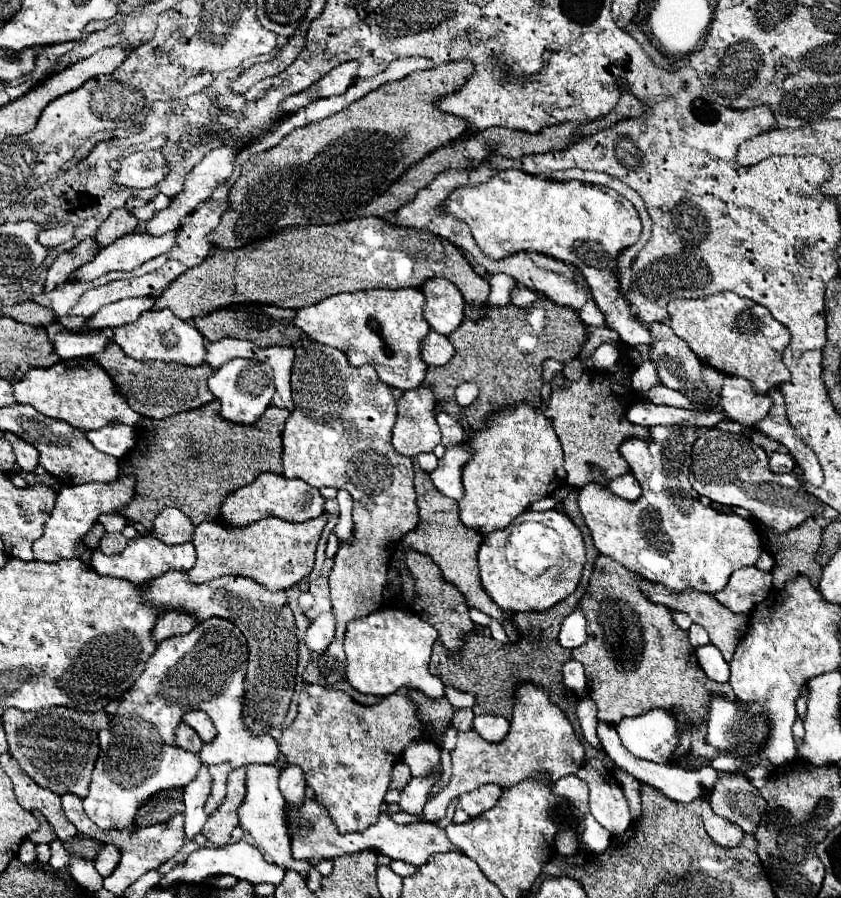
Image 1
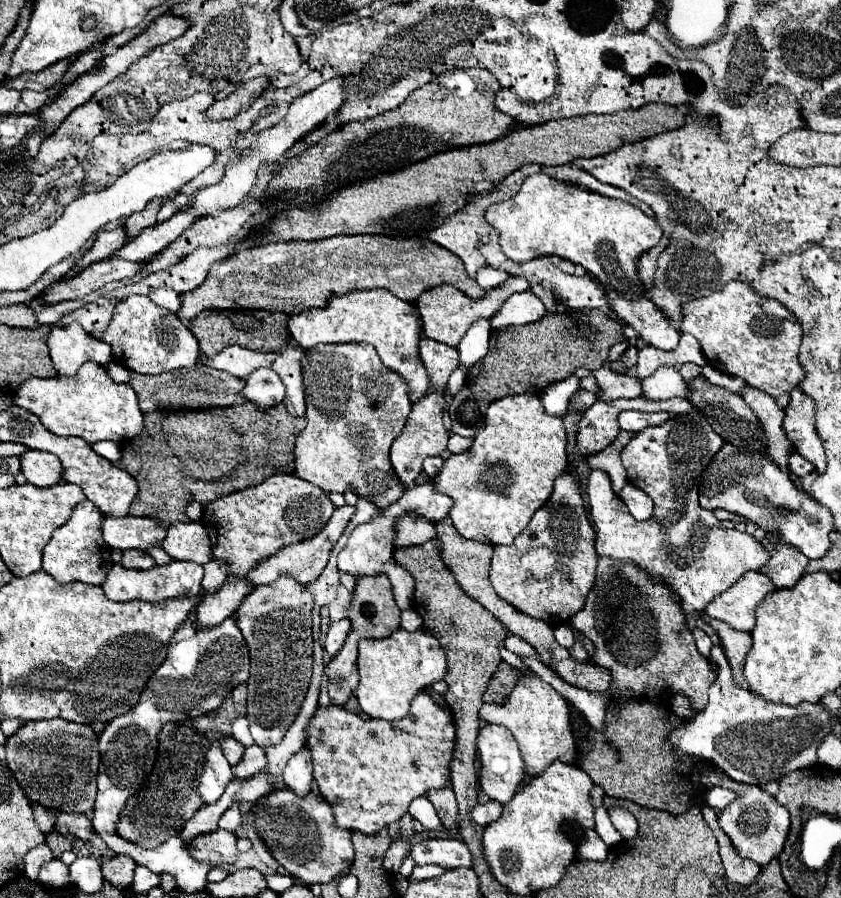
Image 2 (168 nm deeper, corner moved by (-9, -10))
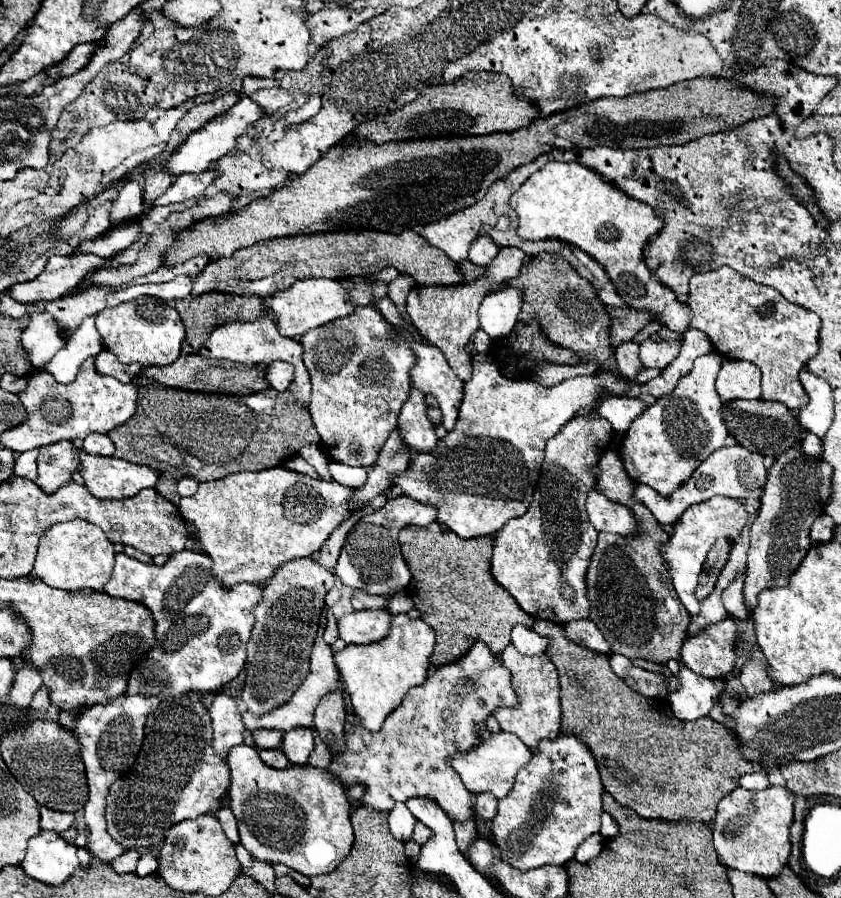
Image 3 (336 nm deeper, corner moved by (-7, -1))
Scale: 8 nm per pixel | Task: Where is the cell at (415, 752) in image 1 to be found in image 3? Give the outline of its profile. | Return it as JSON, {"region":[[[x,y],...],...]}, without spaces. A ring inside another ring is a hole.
{"region":[[[469,819],[469,823],[453,823],[453,829],[455,829],[455,837],[457,837],[457,845],[459,845],[459,851],[465,853],[469,843],[477,839],[477,829],[475,829],[475,821]]]}

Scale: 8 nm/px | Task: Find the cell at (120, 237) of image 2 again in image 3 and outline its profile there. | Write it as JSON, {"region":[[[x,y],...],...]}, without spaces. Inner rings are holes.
{"region":[[[127,181],[119,193],[119,197],[113,201],[111,209],[111,223],[121,225],[129,219],[137,219],[145,211],[143,207],[143,193],[139,181]]]}

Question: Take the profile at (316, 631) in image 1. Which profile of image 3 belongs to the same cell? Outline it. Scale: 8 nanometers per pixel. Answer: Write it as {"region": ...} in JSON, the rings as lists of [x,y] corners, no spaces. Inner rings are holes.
{"region":[[[353,611],[339,617],[339,639],[345,643],[373,643],[387,635],[391,615],[385,611]]]}

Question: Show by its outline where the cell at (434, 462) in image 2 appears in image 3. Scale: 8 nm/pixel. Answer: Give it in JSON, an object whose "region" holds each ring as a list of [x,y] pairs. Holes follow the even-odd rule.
{"region":[[[411,389],[411,395],[401,409],[399,429],[407,445],[415,451],[427,453],[437,447],[435,425],[427,417],[427,401],[417,389]]]}

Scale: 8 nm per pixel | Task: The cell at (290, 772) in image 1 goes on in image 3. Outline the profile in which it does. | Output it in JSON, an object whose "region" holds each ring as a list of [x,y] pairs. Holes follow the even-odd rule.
{"region":[[[293,729],[285,733],[281,751],[291,765],[305,765],[313,751],[313,735],[309,729]]]}

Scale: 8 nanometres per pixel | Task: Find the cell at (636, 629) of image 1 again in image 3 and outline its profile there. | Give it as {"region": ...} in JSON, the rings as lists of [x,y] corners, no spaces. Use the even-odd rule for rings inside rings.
{"region":[[[607,451],[599,459],[601,477],[597,481],[597,487],[617,503],[623,503],[633,509],[637,519],[641,521],[641,533],[635,537],[621,537],[613,533],[599,533],[599,543],[595,547],[595,553],[591,557],[591,565],[587,571],[587,599],[591,603],[589,619],[599,627],[599,631],[609,641],[613,653],[625,655],[627,659],[645,659],[659,665],[665,665],[667,661],[675,659],[681,663],[681,645],[687,637],[689,629],[689,613],[685,611],[683,603],[677,599],[677,593],[673,591],[673,583],[669,579],[669,569],[665,567],[665,561],[661,559],[661,543],[669,539],[669,533],[663,529],[663,525],[657,523],[657,519],[639,503],[633,499],[633,481],[623,469],[623,463],[615,451]]]}

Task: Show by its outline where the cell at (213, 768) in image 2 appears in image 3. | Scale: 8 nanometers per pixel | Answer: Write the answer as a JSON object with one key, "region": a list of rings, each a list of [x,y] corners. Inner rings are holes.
{"region":[[[219,693],[209,707],[209,715],[213,721],[213,749],[221,759],[225,759],[229,747],[243,743],[243,721],[237,701]]]}

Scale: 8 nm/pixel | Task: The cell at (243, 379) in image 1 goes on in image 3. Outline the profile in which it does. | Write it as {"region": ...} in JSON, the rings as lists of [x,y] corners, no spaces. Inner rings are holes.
{"region":[[[275,361],[267,367],[267,373],[265,373],[265,381],[275,389],[275,391],[285,391],[289,387],[293,379],[293,367],[289,363],[281,363],[281,361]]]}

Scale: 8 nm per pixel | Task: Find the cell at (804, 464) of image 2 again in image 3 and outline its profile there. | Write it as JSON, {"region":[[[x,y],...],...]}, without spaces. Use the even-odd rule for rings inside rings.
{"region":[[[807,433],[807,437],[803,439],[803,443],[801,443],[801,451],[805,451],[805,455],[811,455],[811,457],[817,457],[817,455],[821,455],[821,441],[819,441],[819,437],[817,435],[813,435],[813,433]]]}

